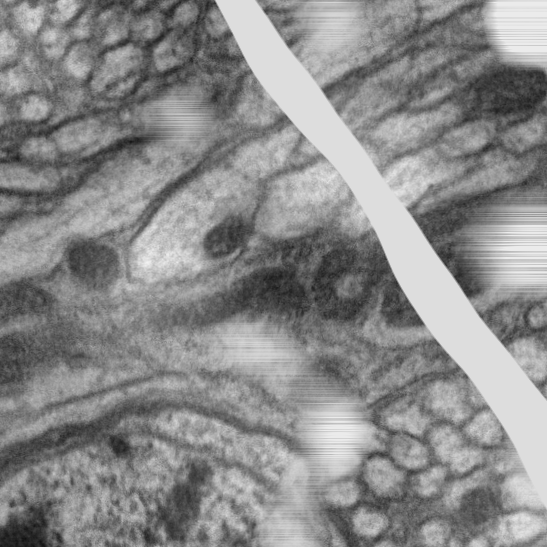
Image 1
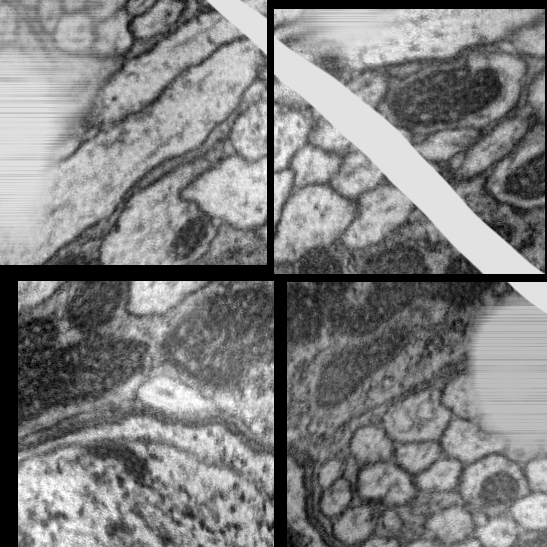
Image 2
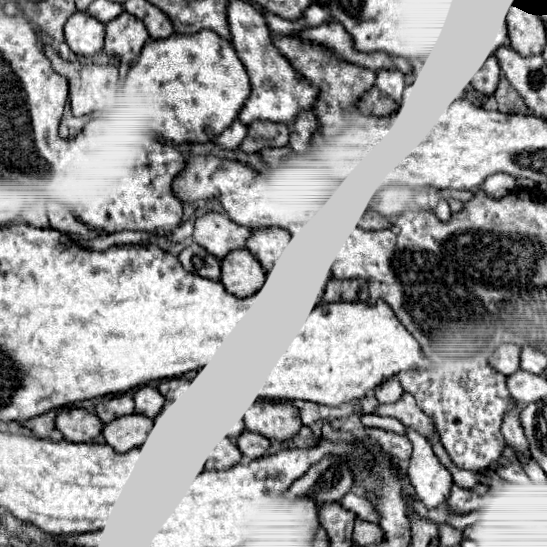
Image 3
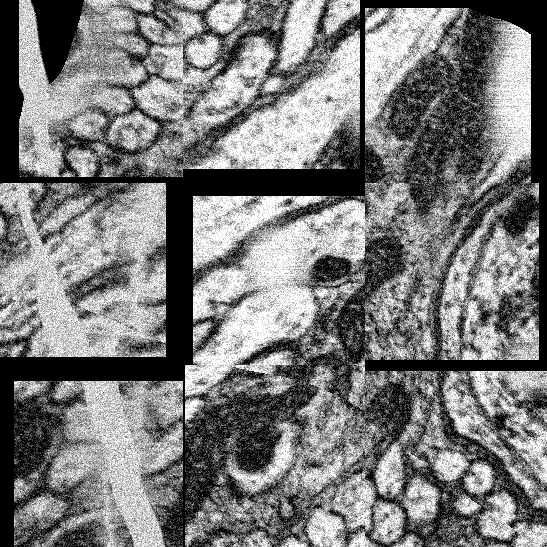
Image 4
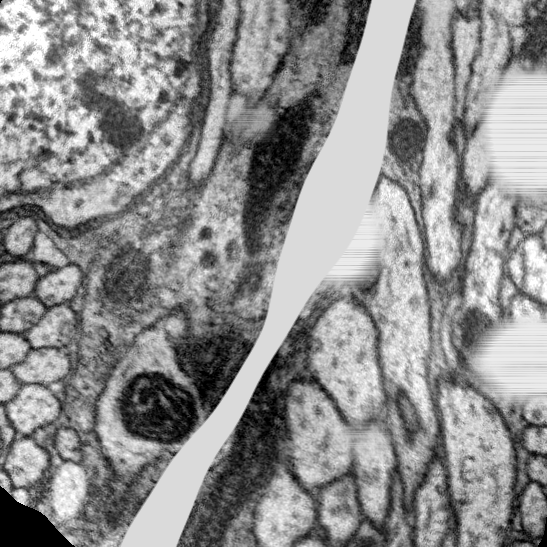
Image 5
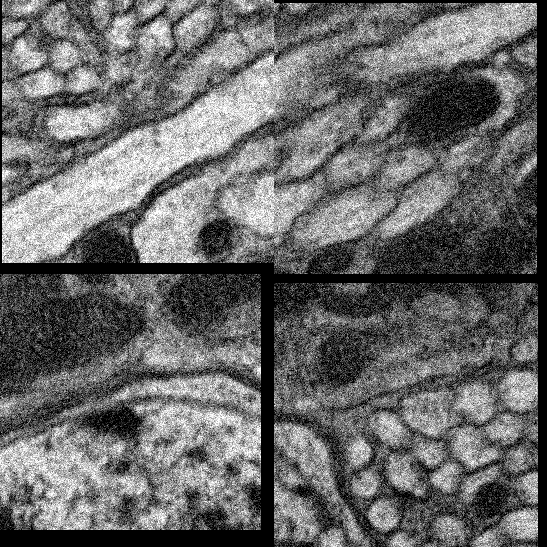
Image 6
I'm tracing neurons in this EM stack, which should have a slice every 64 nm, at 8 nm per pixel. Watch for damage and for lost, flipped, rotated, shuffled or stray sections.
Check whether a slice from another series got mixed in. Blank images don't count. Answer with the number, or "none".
3

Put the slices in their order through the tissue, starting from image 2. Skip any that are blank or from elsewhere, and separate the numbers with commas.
2, 6, 4, 1, 5

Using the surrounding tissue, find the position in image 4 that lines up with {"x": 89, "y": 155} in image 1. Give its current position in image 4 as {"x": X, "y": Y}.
{"x": 241, "y": 110}

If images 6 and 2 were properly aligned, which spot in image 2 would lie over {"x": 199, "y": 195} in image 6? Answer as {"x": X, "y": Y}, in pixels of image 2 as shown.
{"x": 180, "y": 188}

